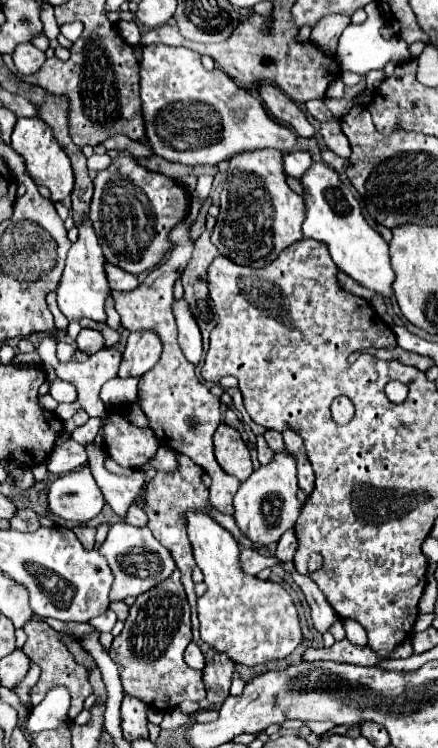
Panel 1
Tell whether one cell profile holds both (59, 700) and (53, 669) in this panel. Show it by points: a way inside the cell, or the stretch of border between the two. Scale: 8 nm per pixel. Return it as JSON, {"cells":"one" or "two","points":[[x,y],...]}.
{"cells":"two","points":[[32,705],[37,705],[40,701],[43,701],[45,694],[52,687],[65,687],[71,695],[69,718],[72,719]]}

